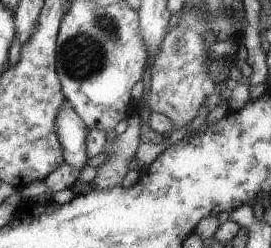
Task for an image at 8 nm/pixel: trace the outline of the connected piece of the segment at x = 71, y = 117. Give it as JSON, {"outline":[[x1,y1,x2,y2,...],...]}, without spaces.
{"outline":[[64,102,56,112,55,136,60,146,61,158,70,167,78,168,79,172,85,166,85,139,88,130,80,116]]}

